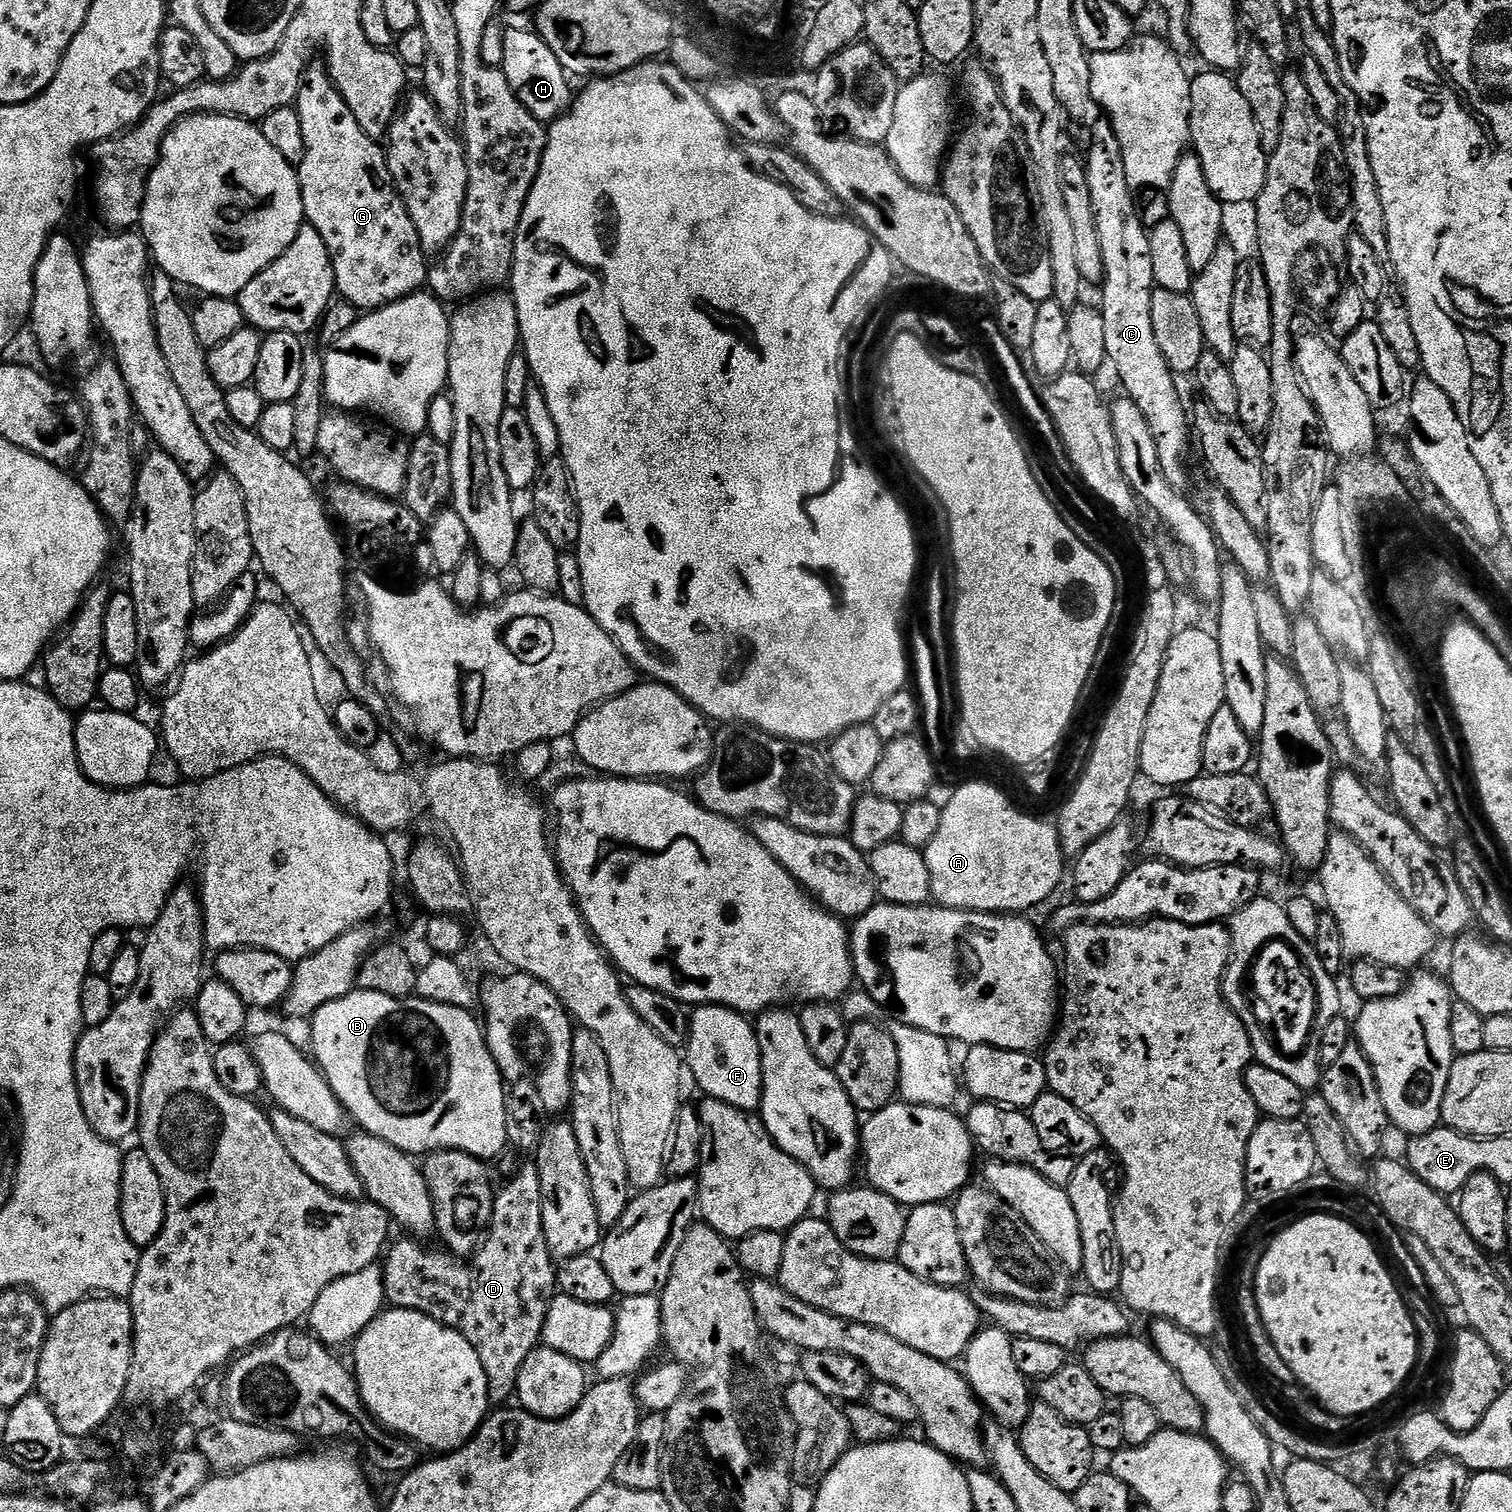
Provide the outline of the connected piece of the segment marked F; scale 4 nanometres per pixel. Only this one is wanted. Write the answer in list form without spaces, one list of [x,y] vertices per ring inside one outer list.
[[[716,1004],[699,1005],[691,1013],[688,1021],[688,1043],[686,1045],[686,1068],[692,1071],[698,1087],[704,1091],[705,1097],[721,1100],[730,1106],[740,1108],[752,1114],[759,1109],[762,1098],[762,1054],[758,1050],[758,1038],[753,1021],[743,1012]]]

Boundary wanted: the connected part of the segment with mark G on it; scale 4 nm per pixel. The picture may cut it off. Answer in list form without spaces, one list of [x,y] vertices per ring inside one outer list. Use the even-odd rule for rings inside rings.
[[[313,62],[309,64],[308,69],[304,71],[304,80],[300,83],[300,89],[296,95],[294,105],[298,119],[302,122],[302,142],[304,143],[304,157],[298,165],[304,219],[307,223],[316,227],[318,234],[322,234],[322,242],[326,242],[326,250],[330,250],[330,258],[332,259],[334,274],[336,275],[337,293],[343,299],[348,300],[358,310],[384,308],[388,304],[393,304],[396,300],[401,300],[421,291],[427,285],[430,264],[429,261],[424,261],[427,259],[420,245],[418,230],[414,230],[414,222],[410,218],[410,214],[398,194],[396,184],[392,180],[392,175],[388,169],[388,157],[385,149],[377,141],[371,140],[366,134],[366,130],[362,130],[362,126],[358,126],[358,118],[354,118],[354,114],[350,114],[350,106],[346,106],[342,94],[336,89],[336,83],[332,81],[332,77],[328,74],[327,67],[323,63],[319,63]]]

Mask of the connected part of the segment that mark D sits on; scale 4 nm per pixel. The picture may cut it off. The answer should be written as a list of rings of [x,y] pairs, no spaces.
[[[535,1163],[522,1165],[516,1177],[501,1192],[499,1189],[495,1193],[488,1231],[467,1262],[447,1250],[431,1252],[420,1244],[423,1243],[416,1238],[401,1238],[387,1249],[382,1260],[385,1301],[392,1308],[421,1312],[448,1328],[458,1330],[458,1334],[478,1350],[478,1359],[482,1361],[482,1370],[486,1370],[488,1379],[489,1401],[496,1406],[507,1405],[511,1401],[508,1399],[516,1396],[516,1380],[520,1376],[522,1362],[526,1362],[541,1343],[548,1305],[557,1291],[557,1265],[546,1246],[542,1226],[542,1186]]]

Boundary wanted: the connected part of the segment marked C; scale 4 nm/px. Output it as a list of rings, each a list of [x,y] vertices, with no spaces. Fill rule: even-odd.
[[[1101,120],[1096,126],[1096,137],[1092,140],[1092,145],[1088,148],[1088,156],[1086,155],[1086,178],[1090,178],[1090,202],[1094,206],[1094,214],[1098,222],[1098,242],[1102,246],[1102,262],[1104,263],[1104,278],[1102,281],[1102,289],[1104,293],[1100,296],[1098,307],[1102,314],[1102,322],[1106,329],[1106,350],[1108,351],[1107,363],[1116,367],[1116,372],[1120,375],[1120,384],[1124,387],[1123,391],[1138,406],[1138,410],[1142,410],[1142,414],[1146,414],[1146,422],[1150,422],[1150,434],[1154,434],[1154,442],[1158,442],[1158,458],[1162,458],[1162,472],[1166,474],[1168,481],[1175,488],[1181,490],[1187,489],[1188,484],[1188,440],[1190,444],[1190,412],[1184,409],[1184,404],[1180,401],[1180,396],[1176,393],[1177,377],[1168,369],[1166,358],[1162,358],[1162,350],[1158,350],[1158,342],[1154,342],[1154,325],[1150,318],[1150,298],[1152,297],[1152,289],[1156,287],[1154,282],[1154,265],[1150,263],[1150,238],[1148,237],[1149,229],[1142,226],[1142,222],[1136,213],[1136,198],[1134,189],[1126,182],[1126,166],[1122,162],[1122,150],[1118,146],[1118,138],[1112,130],[1112,125]]]

